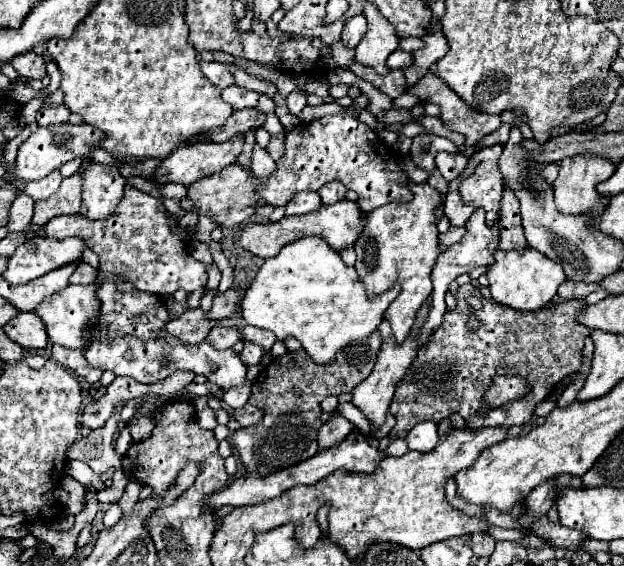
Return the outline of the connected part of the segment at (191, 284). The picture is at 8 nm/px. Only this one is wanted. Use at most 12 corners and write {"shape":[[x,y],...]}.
{"shape":[[130,186],[110,218],[56,216],[84,238],[106,280],[192,294],[204,264],[170,232],[162,200]]}

